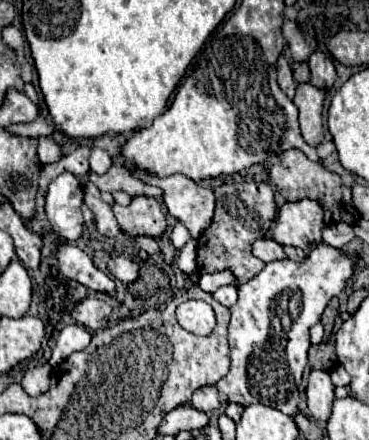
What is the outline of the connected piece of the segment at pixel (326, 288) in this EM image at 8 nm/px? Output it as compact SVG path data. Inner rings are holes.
M319 243L311 249L307 255L307 261L295 263L291 259L283 261L271 261L265 265L261 273L257 273L251 281L239 285L239 299L231 307L231 323L229 323L229 349L231 349L231 369L229 373L217 383L217 389L221 393L223 403L237 403L237 405L271 405L289 417L297 413L299 403L299 391L297 385L301 381L301 373L307 365L307 349L311 345L309 341L309 329L319 323L327 303L341 293L349 277L353 275L353 257L343 253L341 249L329 247L325 243Z

